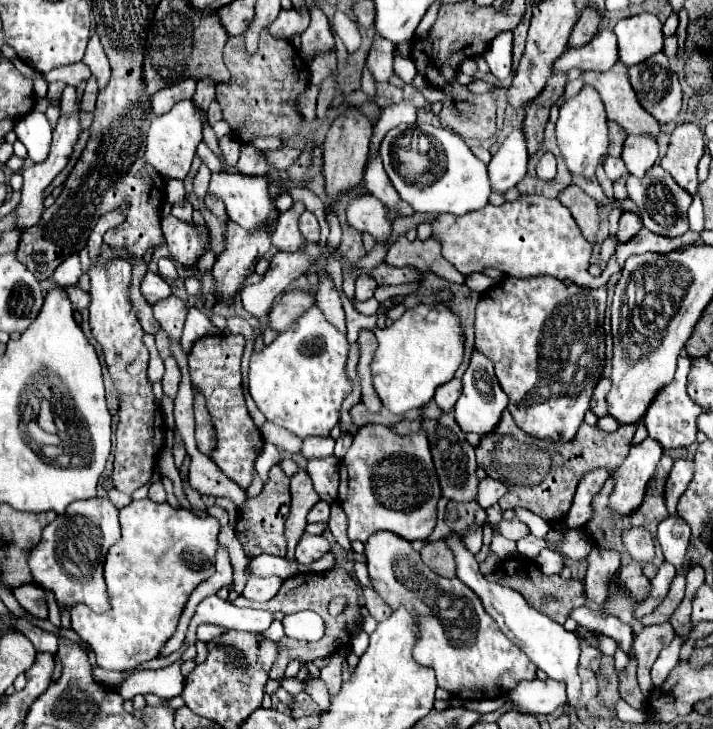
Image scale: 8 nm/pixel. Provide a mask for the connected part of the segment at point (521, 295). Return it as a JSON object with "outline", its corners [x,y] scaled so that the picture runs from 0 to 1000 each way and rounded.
{"outline":[[[710,380],[676,405],[668,421],[668,479],[693,498],[698,525],[715,547],[712,564],[724,583],[743,599],[802,605],[819,578],[833,528],[847,506],[850,399],[850,391],[842,396],[819,396],[811,391],[791,391],[777,380],[752,380],[741,385]]]}

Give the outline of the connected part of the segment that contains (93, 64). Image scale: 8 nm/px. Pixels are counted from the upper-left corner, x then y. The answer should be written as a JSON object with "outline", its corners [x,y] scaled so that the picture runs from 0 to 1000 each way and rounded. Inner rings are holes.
{"outline":[[[135,45],[123,56],[123,67],[121,67],[115,86],[121,86],[126,92],[129,103],[137,111],[137,122],[146,122],[154,108],[154,89],[151,89],[151,81],[146,78],[146,70],[143,70],[143,62],[140,62],[140,53]]]}

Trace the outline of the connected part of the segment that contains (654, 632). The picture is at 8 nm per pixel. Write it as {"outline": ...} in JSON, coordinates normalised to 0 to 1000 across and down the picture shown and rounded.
{"outline":[[[940,855],[909,857],[889,874],[889,896],[895,904],[893,934],[902,953],[909,959],[917,941],[913,936],[913,915],[923,896],[937,888],[945,877],[945,863]]]}

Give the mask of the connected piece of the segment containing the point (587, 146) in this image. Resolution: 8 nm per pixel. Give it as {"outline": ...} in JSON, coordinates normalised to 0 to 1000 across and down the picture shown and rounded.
{"outline":[[[819,117],[811,130],[788,141],[785,160],[780,166],[780,185],[783,185],[783,202],[788,207],[797,232],[802,237],[830,243],[836,237],[842,215],[850,213],[853,207],[853,171],[850,171],[847,141],[833,119]]]}

